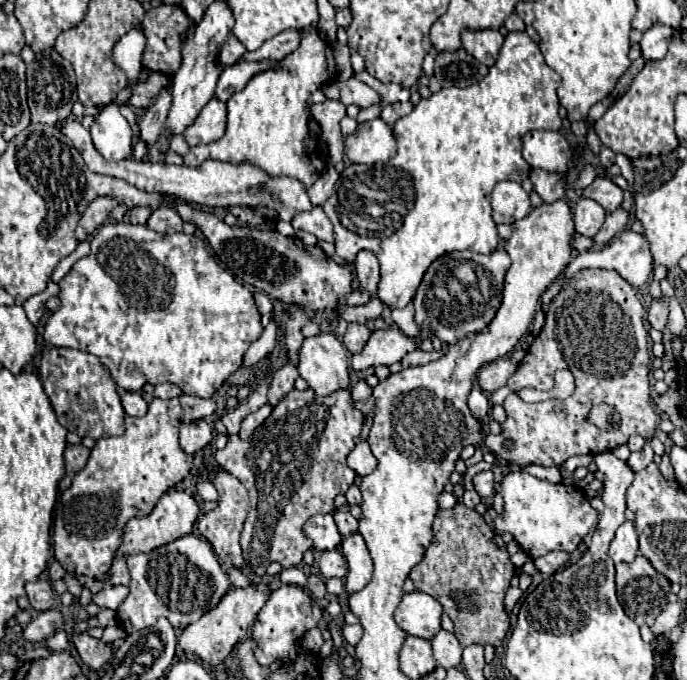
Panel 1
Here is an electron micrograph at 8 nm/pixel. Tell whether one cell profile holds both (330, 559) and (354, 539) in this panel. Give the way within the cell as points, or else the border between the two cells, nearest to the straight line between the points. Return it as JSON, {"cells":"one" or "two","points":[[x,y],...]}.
{"cells":"two","points":[[339,548],[345,555],[348,564],[348,572],[344,580]]}

